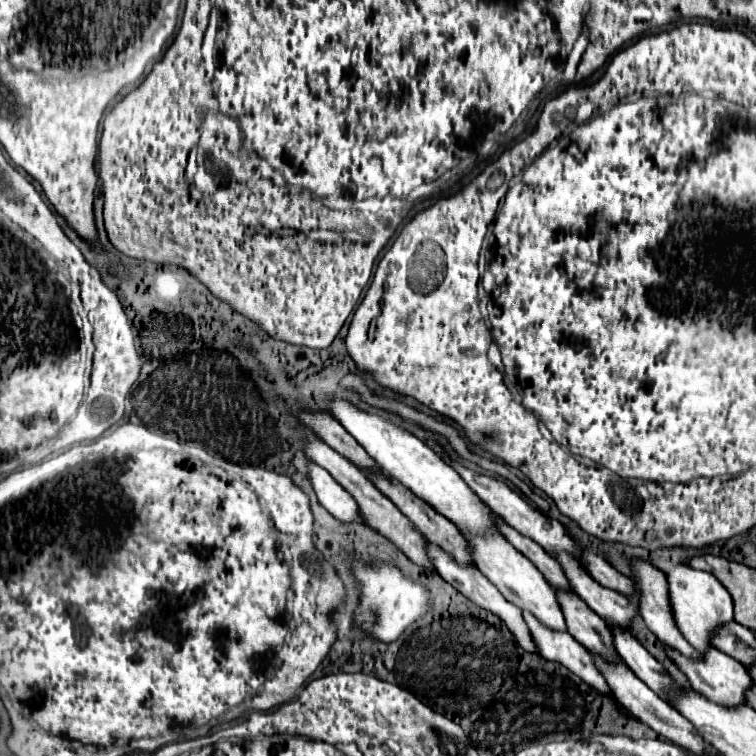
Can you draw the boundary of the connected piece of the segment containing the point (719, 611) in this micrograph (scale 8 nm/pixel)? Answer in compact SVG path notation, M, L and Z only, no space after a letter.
M673 566L671 572L667 574L667 580L669 580L673 616L677 620L681 634L695 650L707 652L713 646L711 644L713 632L733 620L731 594L723 588L723 584L715 576L711 576L709 572L695 570L691 566Z

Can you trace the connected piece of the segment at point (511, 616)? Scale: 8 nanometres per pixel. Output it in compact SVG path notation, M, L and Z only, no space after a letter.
M429 544L427 552L429 552L429 556L431 556L431 560L433 560L433 564L435 564L435 568L437 568L437 572L439 572L439 576L441 576L443 580L447 580L453 588L457 588L465 598L469 598L469 600L471 600L473 604L477 604L479 608L483 608L483 610L487 610L487 612L493 612L497 618L501 618L501 622L511 630L511 634L517 638L517 644L519 644L521 648L525 648L525 652L539 654L539 648L535 646L535 642L533 642L533 638L531 638L531 632L529 632L529 628L527 628L527 624L525 624L525 620L523 620L523 616L521 616L521 610L519 610L517 606L509 604L507 600L503 600L501 592L497 592L497 588L495 588L475 566L459 566L459 564L455 564L455 562L451 560L451 556L445 554L445 552L443 552L439 546L435 546L435 544Z

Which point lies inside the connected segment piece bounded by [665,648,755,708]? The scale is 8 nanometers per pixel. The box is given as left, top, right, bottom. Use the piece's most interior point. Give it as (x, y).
(718, 677)

